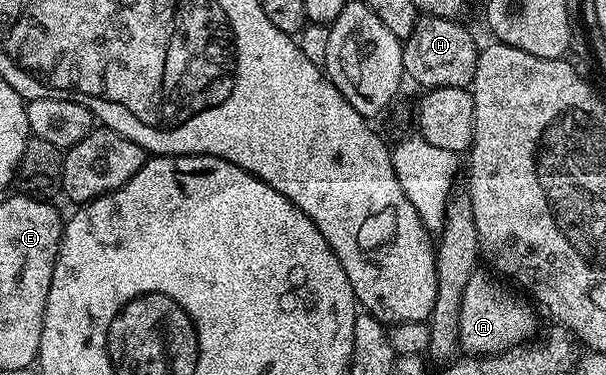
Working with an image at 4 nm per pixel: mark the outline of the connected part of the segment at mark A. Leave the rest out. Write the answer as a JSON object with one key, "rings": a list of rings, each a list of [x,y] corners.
{"rings":[[[483,270],[475,271],[473,278],[469,278],[469,283],[465,286],[465,298],[461,298],[459,346],[467,354],[491,356],[495,352],[504,352],[519,344],[528,343],[534,337],[531,335],[535,332],[536,309],[530,303],[527,305],[522,300],[522,295],[514,296],[506,288],[506,283],[491,276],[486,276]]]}

